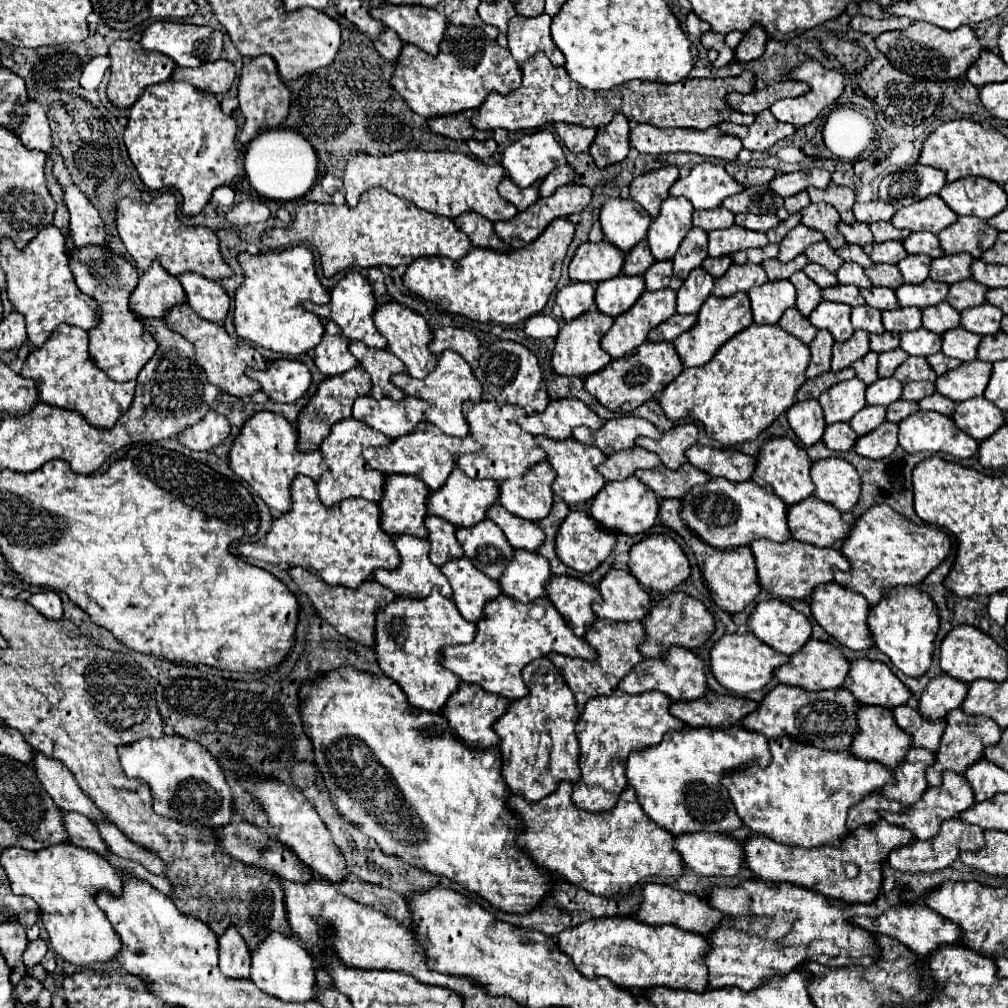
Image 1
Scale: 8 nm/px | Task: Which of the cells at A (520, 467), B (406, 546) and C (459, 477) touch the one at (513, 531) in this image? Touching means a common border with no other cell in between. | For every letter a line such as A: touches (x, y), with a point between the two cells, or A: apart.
A: apart
B: apart
C: touches (489, 509)

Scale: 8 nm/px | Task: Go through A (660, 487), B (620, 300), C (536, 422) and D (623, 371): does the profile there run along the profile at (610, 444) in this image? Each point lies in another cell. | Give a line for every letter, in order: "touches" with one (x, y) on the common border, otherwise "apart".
A: apart
B: apart
C: touches (587, 428)
D: touches (625, 414)

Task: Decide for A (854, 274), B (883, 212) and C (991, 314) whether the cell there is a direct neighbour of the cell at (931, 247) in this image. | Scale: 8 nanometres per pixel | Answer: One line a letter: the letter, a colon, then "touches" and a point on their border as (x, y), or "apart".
A: apart
B: apart
C: apart

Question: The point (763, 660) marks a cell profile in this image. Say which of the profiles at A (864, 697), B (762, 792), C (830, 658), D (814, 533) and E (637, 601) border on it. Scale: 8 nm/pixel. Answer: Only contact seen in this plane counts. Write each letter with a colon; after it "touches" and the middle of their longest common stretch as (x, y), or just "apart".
A: apart
B: apart
C: touches (781, 665)
D: apart
E: apart

